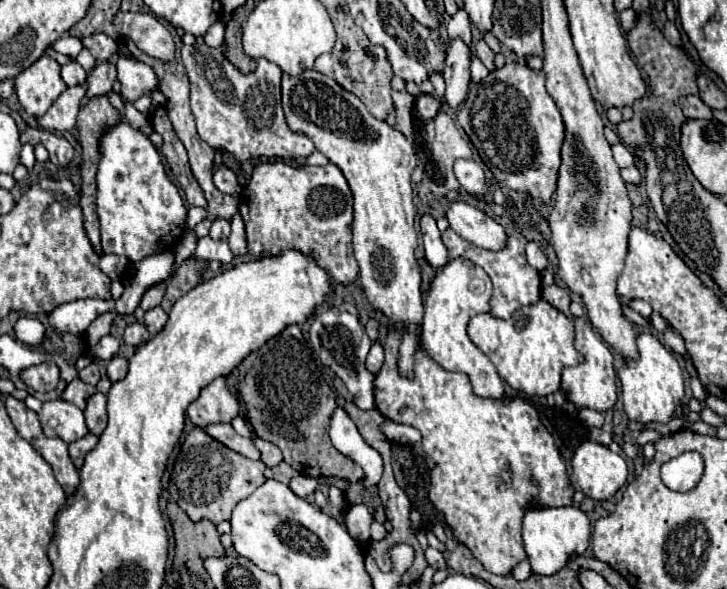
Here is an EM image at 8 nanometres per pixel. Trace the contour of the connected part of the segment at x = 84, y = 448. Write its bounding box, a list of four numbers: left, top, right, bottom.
[69,434,99,468]

